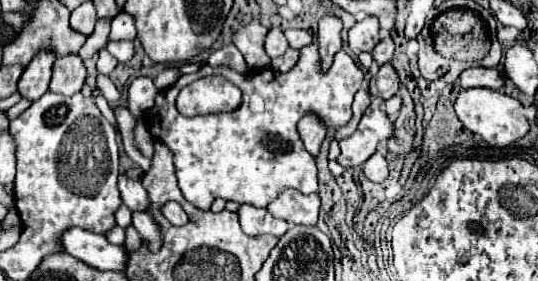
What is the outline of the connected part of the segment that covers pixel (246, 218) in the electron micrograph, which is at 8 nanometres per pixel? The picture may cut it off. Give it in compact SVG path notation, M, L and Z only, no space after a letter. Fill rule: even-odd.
M240 205L238 209L240 225L246 235L262 235L270 233L276 237L282 237L288 231L288 223L282 219L276 219L268 213L268 209L248 209L248 205Z

